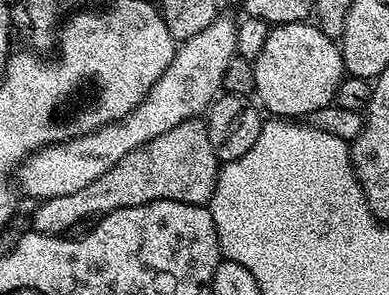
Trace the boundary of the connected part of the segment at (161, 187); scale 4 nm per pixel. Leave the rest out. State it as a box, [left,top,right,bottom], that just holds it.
[34,117,220,236]

